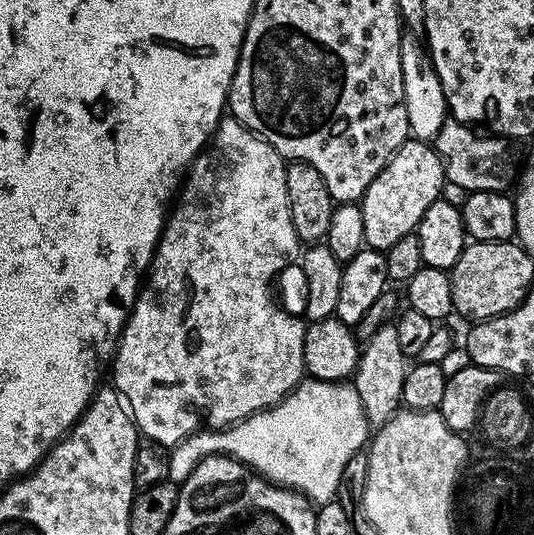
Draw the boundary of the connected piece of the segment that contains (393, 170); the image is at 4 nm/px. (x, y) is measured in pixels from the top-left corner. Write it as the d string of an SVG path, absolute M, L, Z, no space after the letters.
M408 140L381 168L381 172L369 184L361 199L365 216L365 243L372 250L388 250L401 236L413 234L419 225L425 208L440 198L445 171L443 159L435 151L434 145Z

